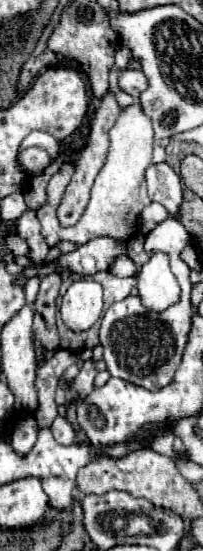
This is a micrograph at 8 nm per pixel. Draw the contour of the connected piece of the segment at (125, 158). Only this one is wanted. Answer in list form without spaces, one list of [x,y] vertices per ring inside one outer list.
[[[133,103],[125,107],[115,123],[115,127],[109,131],[109,153],[103,169],[99,171],[95,185],[91,189],[91,201],[79,219],[75,227],[63,229],[59,227],[57,221],[57,207],[63,199],[65,185],[69,185],[73,177],[73,165],[61,165],[61,171],[49,179],[47,185],[47,201],[45,205],[37,211],[43,227],[45,241],[55,247],[59,241],[73,241],[77,245],[83,245],[95,237],[115,237],[115,239],[125,239],[133,237],[137,233],[137,223],[139,223],[139,213],[143,207],[151,203],[147,195],[147,181],[145,181],[145,171],[153,165],[153,127],[151,119],[143,113],[139,103]]]

